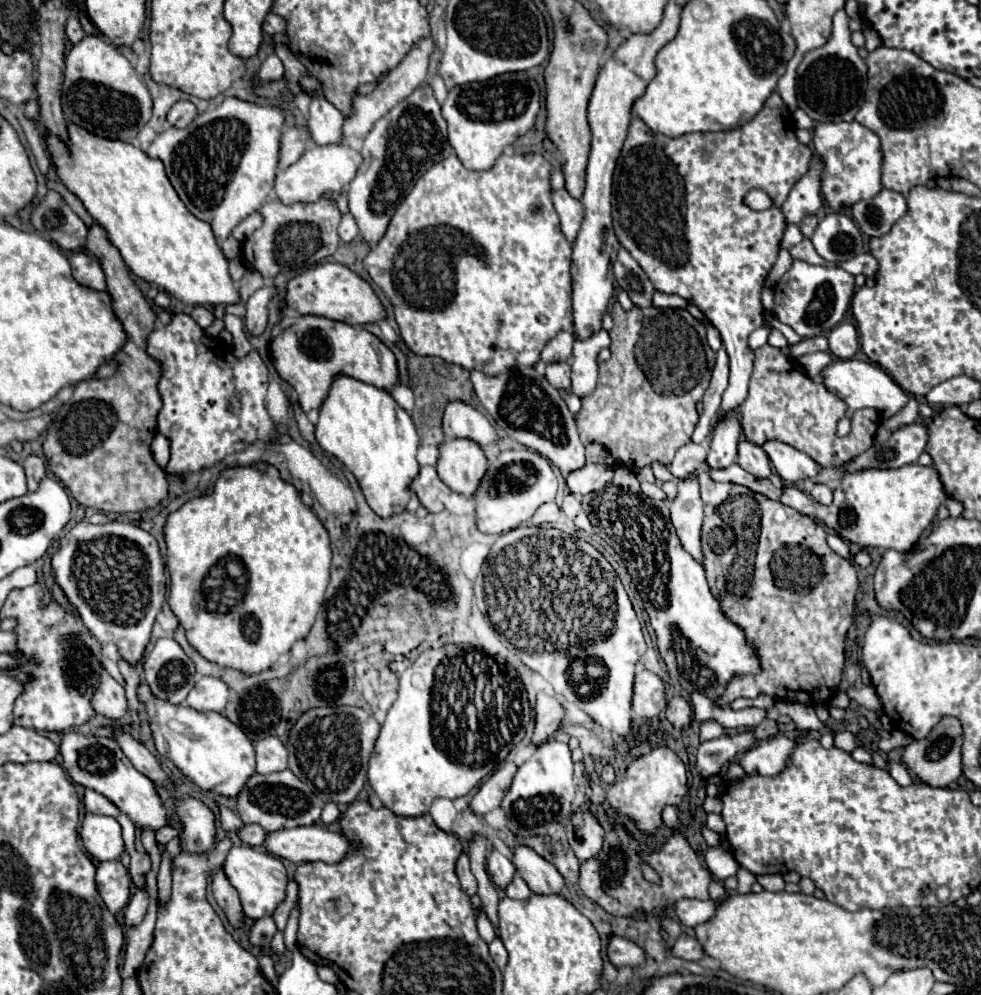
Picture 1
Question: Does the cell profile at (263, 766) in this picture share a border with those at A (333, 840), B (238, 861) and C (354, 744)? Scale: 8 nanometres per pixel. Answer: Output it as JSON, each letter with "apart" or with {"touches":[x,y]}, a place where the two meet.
{"A":"apart","B":"apart","C":{"touches":[288,756]}}

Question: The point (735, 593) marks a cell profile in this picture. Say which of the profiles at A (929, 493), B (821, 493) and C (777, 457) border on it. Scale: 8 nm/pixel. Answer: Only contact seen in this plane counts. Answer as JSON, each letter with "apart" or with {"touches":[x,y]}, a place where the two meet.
{"A":{"touches":[804,514]},"B":"apart","C":"apart"}

